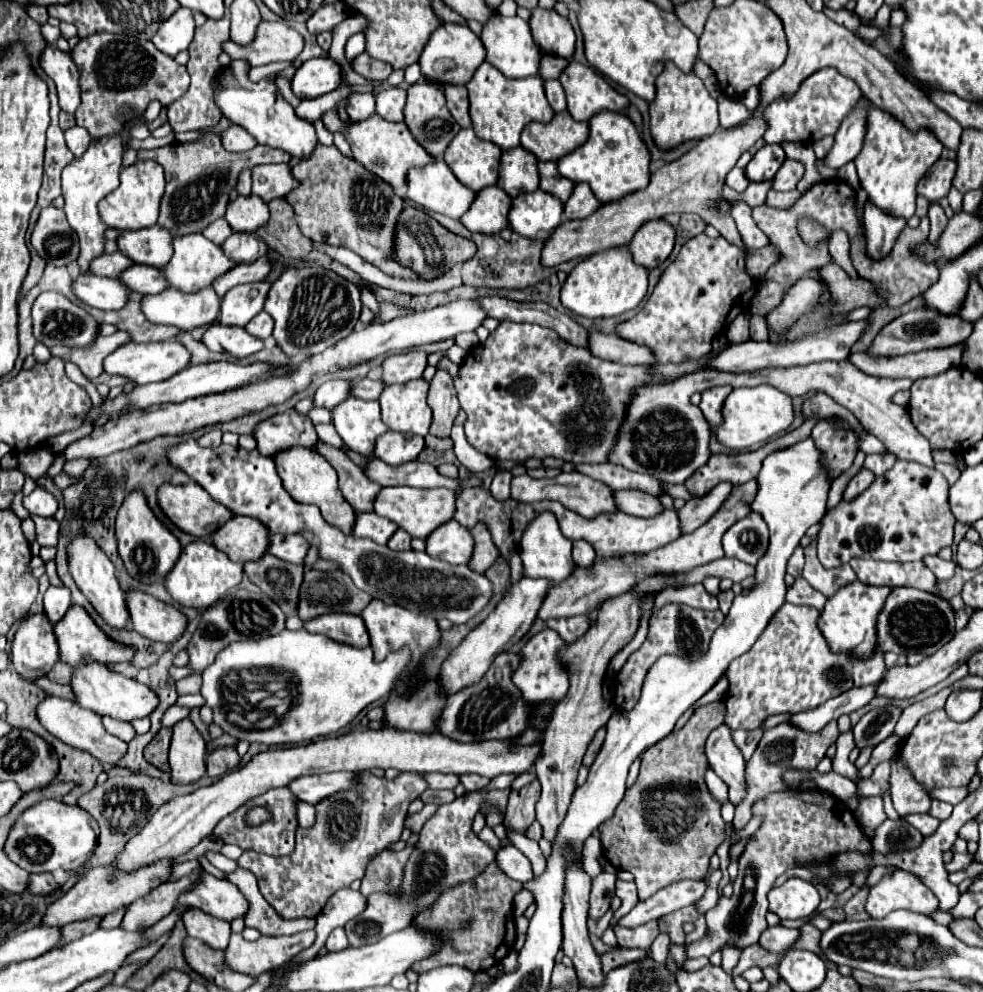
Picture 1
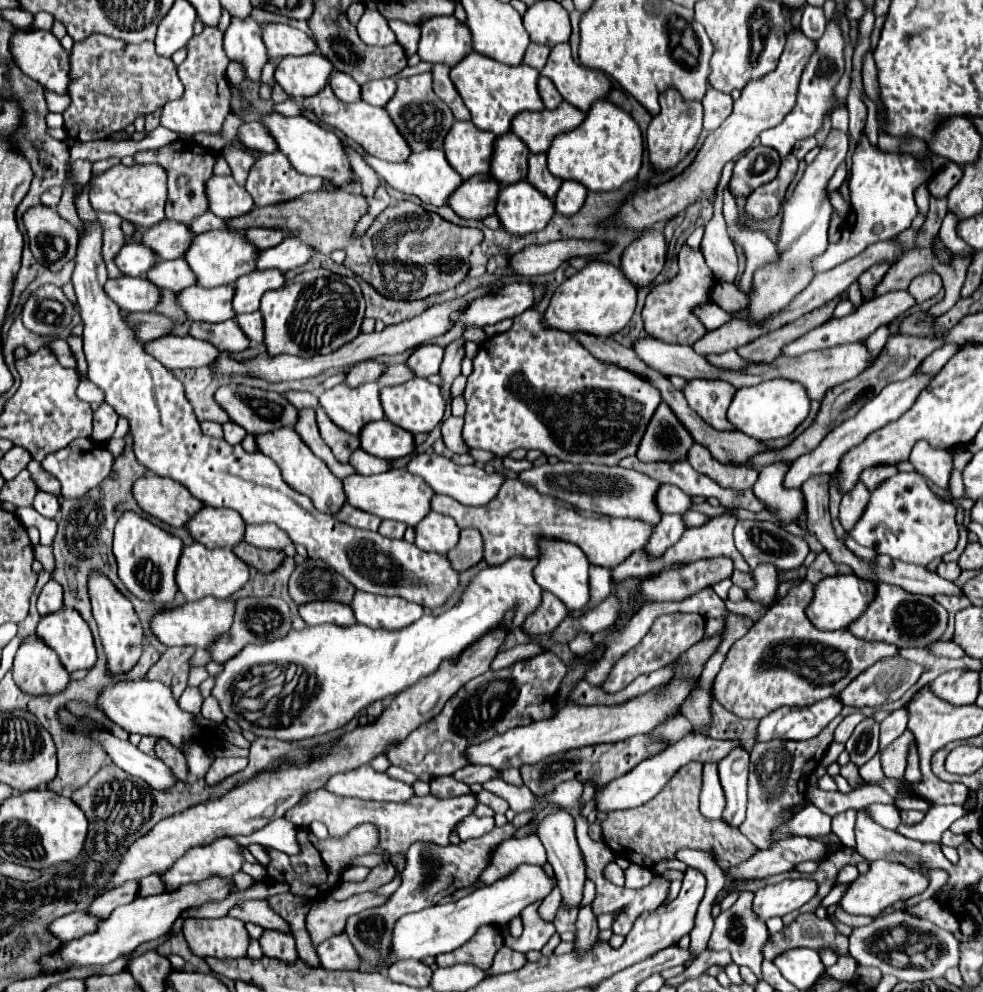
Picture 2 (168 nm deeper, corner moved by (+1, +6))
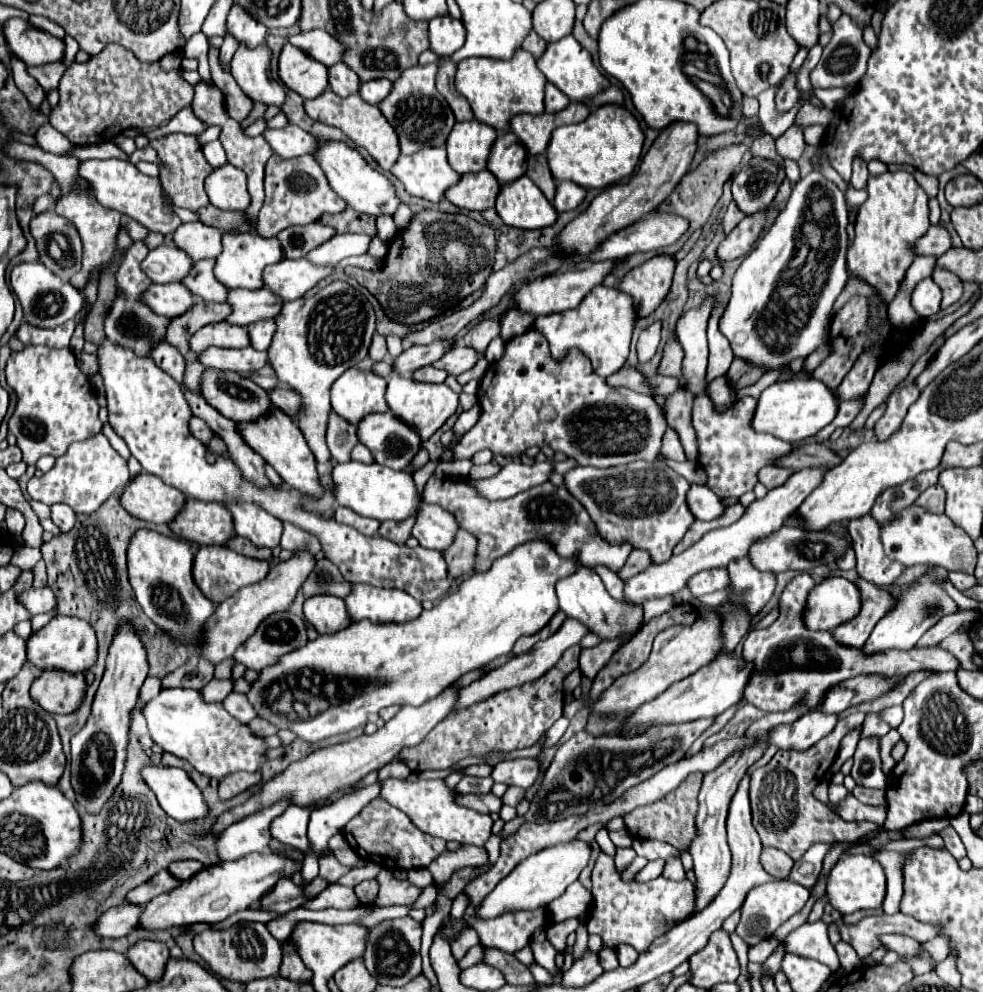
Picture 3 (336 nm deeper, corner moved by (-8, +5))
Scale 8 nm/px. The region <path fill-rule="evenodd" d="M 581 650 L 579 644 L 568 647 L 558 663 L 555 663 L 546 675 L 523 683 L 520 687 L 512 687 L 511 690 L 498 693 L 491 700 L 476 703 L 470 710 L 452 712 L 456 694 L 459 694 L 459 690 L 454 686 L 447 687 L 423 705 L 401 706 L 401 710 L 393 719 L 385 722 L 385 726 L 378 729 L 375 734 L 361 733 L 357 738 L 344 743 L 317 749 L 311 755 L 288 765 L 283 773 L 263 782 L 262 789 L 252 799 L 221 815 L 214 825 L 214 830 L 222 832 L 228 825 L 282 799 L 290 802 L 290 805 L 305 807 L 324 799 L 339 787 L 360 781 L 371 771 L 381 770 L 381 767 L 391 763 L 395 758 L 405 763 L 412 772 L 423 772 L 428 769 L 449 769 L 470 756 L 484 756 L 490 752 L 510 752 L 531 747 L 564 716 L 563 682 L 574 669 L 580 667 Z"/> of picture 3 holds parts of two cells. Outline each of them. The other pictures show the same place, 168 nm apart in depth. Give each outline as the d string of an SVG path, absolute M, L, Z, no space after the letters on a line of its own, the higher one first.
M579 644L568 647L558 663L539 679L498 693L491 700L476 703L470 710L449 714L421 743L404 747L398 759L412 772L423 772L428 769L445 770L470 756L484 756L498 751L510 752L535 745L541 736L564 716L563 682L574 669L580 667L581 650Z
M449 686L441 694L436 695L434 699L423 703L423 705L401 706L401 710L393 716L393 719L385 722L385 726L378 729L373 735L361 733L357 738L317 749L311 755L300 761L295 761L292 765L288 765L283 773L263 782L262 789L252 799L248 799L242 806L234 807L234 810L221 815L214 825L214 830L222 832L228 825L282 799L290 802L290 805L305 807L317 800L324 799L339 787L360 781L371 771L381 770L381 767L398 758L404 747L421 743L440 721L453 713L452 708L455 706L456 694L459 694L459 690L454 686Z

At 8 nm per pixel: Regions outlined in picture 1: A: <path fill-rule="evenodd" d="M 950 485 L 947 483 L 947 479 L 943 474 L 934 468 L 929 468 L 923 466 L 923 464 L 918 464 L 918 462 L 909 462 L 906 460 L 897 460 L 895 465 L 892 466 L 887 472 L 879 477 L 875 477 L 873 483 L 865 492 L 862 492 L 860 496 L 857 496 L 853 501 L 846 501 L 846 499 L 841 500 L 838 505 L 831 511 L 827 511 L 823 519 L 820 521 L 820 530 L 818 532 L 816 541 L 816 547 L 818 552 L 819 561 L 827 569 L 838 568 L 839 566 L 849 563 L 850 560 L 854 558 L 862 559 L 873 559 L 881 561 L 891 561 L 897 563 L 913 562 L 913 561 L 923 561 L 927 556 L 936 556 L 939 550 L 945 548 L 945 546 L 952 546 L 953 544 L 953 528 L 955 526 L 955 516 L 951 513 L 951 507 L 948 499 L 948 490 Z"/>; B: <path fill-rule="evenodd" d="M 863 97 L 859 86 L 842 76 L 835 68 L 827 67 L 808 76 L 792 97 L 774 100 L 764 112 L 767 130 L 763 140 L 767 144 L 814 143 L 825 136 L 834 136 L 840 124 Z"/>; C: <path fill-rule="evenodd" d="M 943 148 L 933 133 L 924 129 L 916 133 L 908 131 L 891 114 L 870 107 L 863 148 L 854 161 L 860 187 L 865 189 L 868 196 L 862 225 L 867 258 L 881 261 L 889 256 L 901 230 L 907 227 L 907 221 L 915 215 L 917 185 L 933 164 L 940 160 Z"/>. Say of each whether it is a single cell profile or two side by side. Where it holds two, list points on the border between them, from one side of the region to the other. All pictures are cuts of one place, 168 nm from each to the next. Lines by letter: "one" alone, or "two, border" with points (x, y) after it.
A: one
B: one
C: two, border (868, 200), (886, 213), (903, 218), (906, 221)

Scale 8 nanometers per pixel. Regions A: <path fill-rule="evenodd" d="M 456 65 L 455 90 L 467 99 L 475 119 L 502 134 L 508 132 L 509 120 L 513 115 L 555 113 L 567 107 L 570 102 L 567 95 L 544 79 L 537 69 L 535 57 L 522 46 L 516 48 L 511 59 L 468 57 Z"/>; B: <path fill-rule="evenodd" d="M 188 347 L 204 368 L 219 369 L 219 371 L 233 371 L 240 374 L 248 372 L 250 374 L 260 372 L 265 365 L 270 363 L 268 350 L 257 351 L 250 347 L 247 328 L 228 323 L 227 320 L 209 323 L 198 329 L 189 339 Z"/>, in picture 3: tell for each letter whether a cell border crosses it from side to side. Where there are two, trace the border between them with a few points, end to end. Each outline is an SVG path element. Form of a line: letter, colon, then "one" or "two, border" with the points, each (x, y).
A: two, border (547, 81), (543, 87), (543, 106), (545, 111)
B: two, border (249, 346), (239, 348), (209, 346), (196, 356)

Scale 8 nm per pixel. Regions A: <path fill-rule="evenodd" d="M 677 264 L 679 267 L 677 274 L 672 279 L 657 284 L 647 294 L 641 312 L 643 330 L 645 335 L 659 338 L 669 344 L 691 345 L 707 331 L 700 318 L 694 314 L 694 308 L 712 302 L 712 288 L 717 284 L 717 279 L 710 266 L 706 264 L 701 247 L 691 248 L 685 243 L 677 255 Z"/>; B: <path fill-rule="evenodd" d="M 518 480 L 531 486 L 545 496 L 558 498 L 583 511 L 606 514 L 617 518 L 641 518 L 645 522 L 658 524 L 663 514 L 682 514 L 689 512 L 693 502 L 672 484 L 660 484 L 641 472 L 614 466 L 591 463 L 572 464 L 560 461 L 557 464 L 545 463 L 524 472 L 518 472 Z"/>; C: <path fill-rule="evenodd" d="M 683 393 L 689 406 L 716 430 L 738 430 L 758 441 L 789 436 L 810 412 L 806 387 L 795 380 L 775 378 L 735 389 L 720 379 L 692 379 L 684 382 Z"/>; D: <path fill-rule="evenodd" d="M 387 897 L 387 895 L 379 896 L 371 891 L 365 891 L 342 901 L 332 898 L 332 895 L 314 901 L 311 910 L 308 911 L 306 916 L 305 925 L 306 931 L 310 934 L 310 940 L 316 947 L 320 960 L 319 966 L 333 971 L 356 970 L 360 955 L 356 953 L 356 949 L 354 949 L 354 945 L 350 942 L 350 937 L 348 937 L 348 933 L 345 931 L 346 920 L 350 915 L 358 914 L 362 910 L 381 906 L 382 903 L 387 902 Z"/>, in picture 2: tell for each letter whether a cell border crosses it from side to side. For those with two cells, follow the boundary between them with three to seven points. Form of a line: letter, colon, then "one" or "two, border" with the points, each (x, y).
A: one
B: two, border (660, 484), (653, 496), (653, 502), (660, 515)
C: two, border (735, 389), (726, 410), (726, 418), (734, 428)
D: two, border (344, 931), (342, 930), (327, 937), (316, 947)

